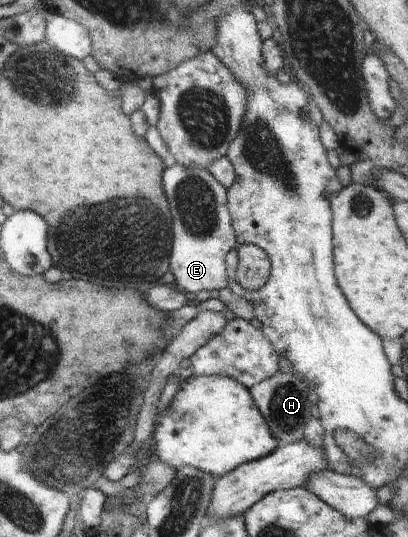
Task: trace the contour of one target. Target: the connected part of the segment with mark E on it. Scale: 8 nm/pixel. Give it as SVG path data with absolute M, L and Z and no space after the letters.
M173 162L166 166L161 181L173 224L173 249L169 256L169 271L174 276L174 284L182 292L193 294L226 288L229 278L225 260L227 254L238 245L227 207L227 189L206 168L188 168Z

